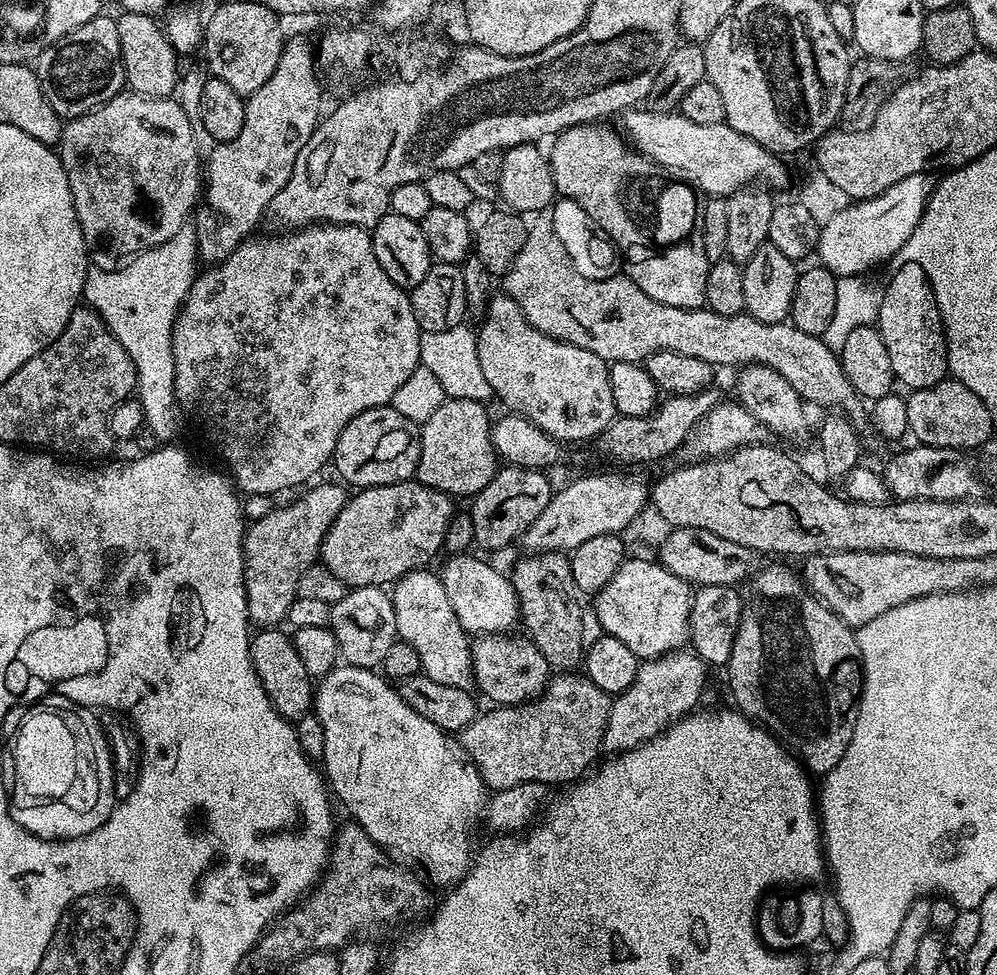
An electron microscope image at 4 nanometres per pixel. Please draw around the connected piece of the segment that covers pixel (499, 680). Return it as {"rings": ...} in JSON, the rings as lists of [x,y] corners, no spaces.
{"rings":[[[480,634],[471,641],[472,678],[496,706],[526,704],[541,696],[550,679],[550,669],[542,650],[523,635]]]}

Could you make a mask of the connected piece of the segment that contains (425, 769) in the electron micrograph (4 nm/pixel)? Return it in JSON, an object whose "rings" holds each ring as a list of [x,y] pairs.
{"rings":[[[341,663],[332,668],[325,676],[319,677],[318,683],[314,688],[314,715],[318,722],[322,722],[322,731],[326,734],[326,746],[322,757],[322,772],[326,777],[326,783],[334,793],[335,799],[344,803],[344,808],[349,812],[351,819],[359,824],[362,830],[384,853],[401,865],[417,864],[420,868],[428,871],[429,885],[437,884],[441,890],[447,890],[452,885],[457,884],[463,876],[468,873],[469,868],[474,863],[474,852],[472,856],[472,835],[476,832],[476,823],[481,823],[486,807],[486,785],[480,776],[480,772],[474,767],[468,755],[457,739],[449,733],[443,732],[434,722],[427,718],[422,718],[418,710],[411,708],[408,703],[401,698],[399,691],[379,671],[370,668],[356,668],[347,663]]]}

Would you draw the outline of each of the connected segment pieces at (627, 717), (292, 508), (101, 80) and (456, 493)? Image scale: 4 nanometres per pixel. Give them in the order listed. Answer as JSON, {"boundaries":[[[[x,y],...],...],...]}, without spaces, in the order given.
{"boundaries":[[[[673,650],[664,656],[645,660],[634,674],[634,682],[613,699],[604,731],[603,751],[608,754],[628,752],[680,720],[697,707],[700,695],[708,684],[709,665],[691,650]]],[[[317,483],[312,486],[317,488],[301,491],[297,500],[247,525],[244,534],[244,585],[248,595],[248,619],[257,629],[274,628],[285,623],[290,606],[296,601],[298,578],[302,578],[302,573],[311,564],[317,563],[322,542],[348,500],[345,485],[335,483]]],[[[107,14],[94,17],[86,26],[78,26],[74,34],[66,34],[58,42],[47,45],[36,57],[34,67],[46,102],[65,121],[92,112],[126,88],[116,21]]],[[[447,398],[422,424],[420,457],[415,474],[419,483],[453,498],[474,498],[496,477],[498,457],[490,439],[493,421],[488,420],[484,408],[487,407],[478,400]]]]}

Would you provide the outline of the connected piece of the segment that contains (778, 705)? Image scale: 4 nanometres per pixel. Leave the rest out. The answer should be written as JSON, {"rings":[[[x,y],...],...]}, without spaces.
{"rings":[[[768,568],[765,572],[760,572],[755,576],[755,574],[749,575],[747,577],[746,583],[739,589],[740,598],[743,601],[742,610],[740,611],[740,625],[736,631],[736,637],[732,643],[732,649],[730,650],[730,658],[726,665],[726,671],[728,671],[728,688],[732,691],[731,703],[735,705],[739,711],[743,712],[745,716],[750,720],[755,720],[759,722],[763,727],[767,728],[773,736],[779,738],[789,749],[794,750],[795,755],[799,757],[801,761],[806,765],[807,771],[809,773],[815,774],[815,772],[820,772],[819,774],[826,774],[830,770],[834,770],[834,766],[838,766],[838,762],[842,758],[842,754],[846,754],[846,746],[850,742],[850,734],[854,734],[854,722],[856,721],[856,709],[860,702],[860,691],[864,688],[864,669],[860,663],[860,647],[856,641],[856,632],[851,628],[846,622],[842,622],[842,618],[838,614],[834,614],[826,607],[821,600],[815,598],[807,598],[808,600],[800,600],[803,598],[805,592],[806,596],[806,585],[803,579],[800,579],[797,575],[796,577],[790,576],[786,569],[784,568]]]}

